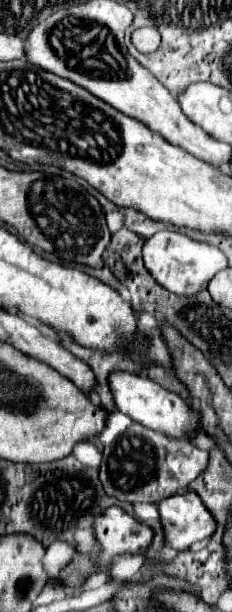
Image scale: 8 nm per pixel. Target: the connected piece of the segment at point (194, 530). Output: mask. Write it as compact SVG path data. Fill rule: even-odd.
M193 489L165 497L157 503L157 507L167 547L183 551L193 543L211 537L215 531L215 519Z

